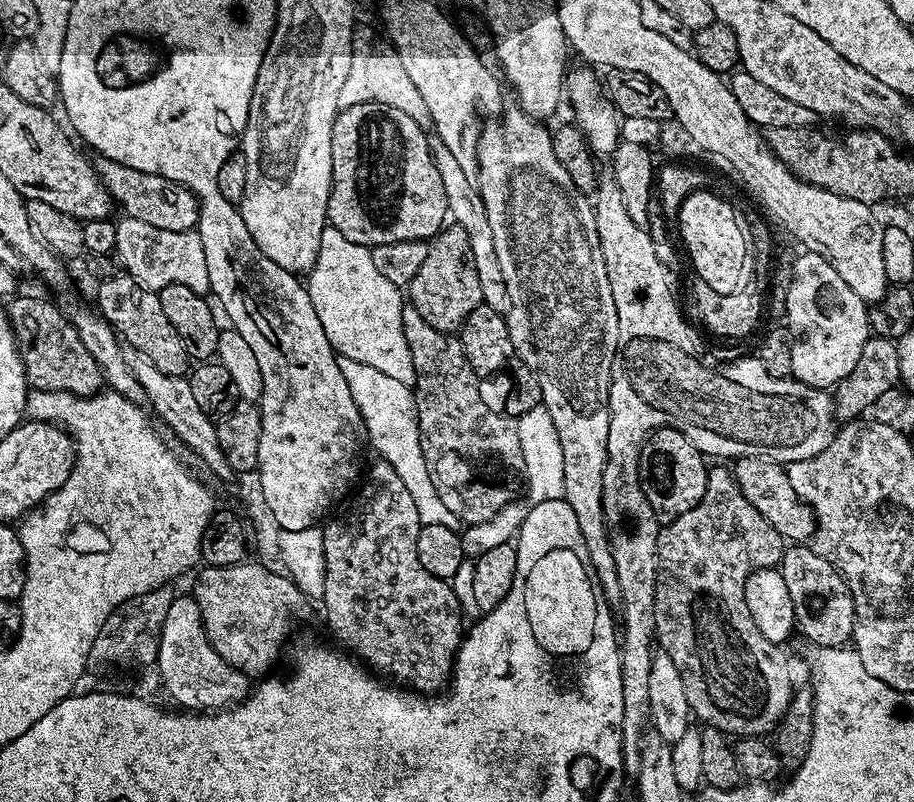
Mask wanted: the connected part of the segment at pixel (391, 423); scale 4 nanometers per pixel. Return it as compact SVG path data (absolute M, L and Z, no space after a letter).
M340 356L339 361L342 378L346 378L346 386L350 386L350 394L364 419L367 439L384 455L381 456L383 463L394 466L398 478L406 482L406 490L410 490L414 506L418 506L421 525L437 524L459 529L462 522L453 512L446 510L446 502L442 502L442 498L436 493L430 470L426 466L426 458L422 454L420 424L416 420L416 398L413 389L406 384L398 388L392 382L386 384L380 378L374 378L374 366L356 362L354 358Z

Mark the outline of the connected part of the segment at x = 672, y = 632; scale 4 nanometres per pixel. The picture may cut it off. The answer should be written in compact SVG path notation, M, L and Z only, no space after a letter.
M715 468L708 469L708 489L702 498L702 502L698 506L694 506L690 510L686 510L686 514L669 519L667 523L660 529L660 537L658 538L658 554L656 555L656 593L654 594L654 618L656 619L656 630L658 640L664 645L665 651L668 651L672 661L676 664L681 672L682 678L685 680L686 698L688 699L691 711L694 713L695 719L704 720L700 722L711 722L713 725L723 725L728 728L750 728L746 730L758 730L754 728L770 728L775 729L777 725L784 719L784 711L791 704L792 694L794 691L794 683L792 684L792 672L788 669L788 660L784 657L784 648L781 645L770 642L762 634L762 630L758 630L758 626L752 617L750 606L746 602L746 594L744 587L748 581L751 572L755 572L758 568L771 568L779 565L784 559L784 549L786 541L784 537L778 534L778 530L774 528L746 500L745 494L736 484L733 476L733 469Z

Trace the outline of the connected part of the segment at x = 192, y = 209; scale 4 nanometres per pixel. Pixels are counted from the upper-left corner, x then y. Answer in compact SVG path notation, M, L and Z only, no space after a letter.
M97 159L95 166L101 182L108 187L108 192L124 216L133 216L142 222L150 222L150 226L158 226L162 230L186 232L199 225L200 201L183 185L173 184L158 174L146 174L130 166L122 166L113 160Z

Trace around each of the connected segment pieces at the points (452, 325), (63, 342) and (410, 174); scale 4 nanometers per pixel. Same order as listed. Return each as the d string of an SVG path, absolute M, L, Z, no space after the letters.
M455 222L449 223L428 244L426 262L422 262L418 274L414 274L411 284L407 285L406 292L410 297L411 307L416 308L418 314L422 314L426 322L430 322L430 326L434 326L439 332L449 334L461 328L470 310L484 303L469 235L462 226Z
M17 295L7 305L8 320L12 324L12 333L16 335L16 348L24 363L24 374L32 388L41 388L47 392L69 392L75 396L94 396L105 387L104 372L98 366L94 354L86 350L86 342L78 334L71 319L56 304L43 300L40 296Z
M365 101L364 104L350 106L349 109L340 109L336 113L334 130L332 131L332 189L328 199L328 224L337 228L346 238L350 238L350 242L358 242L365 246L393 244L394 242L406 242L407 240L427 241L429 238L435 237L445 227L446 221L449 219L449 213L442 178L439 176L438 167L435 166L435 158L432 156L433 145L428 144L426 132L409 115L378 102Z

